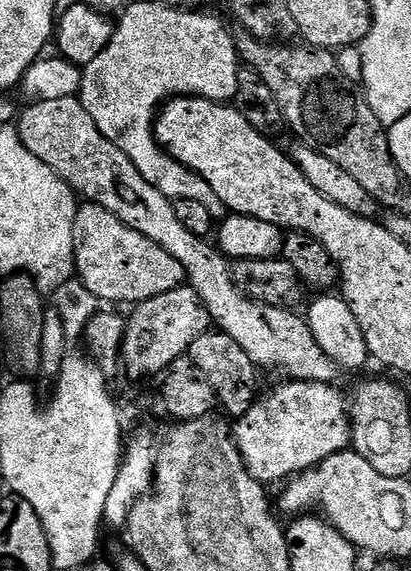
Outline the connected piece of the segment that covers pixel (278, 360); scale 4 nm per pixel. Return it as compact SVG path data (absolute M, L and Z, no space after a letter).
M81 97L31 101L29 105L16 120L24 148L28 148L36 160L44 160L52 172L59 174L73 188L75 195L108 208L108 212L124 220L128 228L136 228L136 232L160 244L164 252L176 256L186 273L186 282L208 308L211 323L223 334L232 336L232 340L248 352L255 366L283 370L287 379L300 382L334 384L339 381L340 367L324 348L320 348L320 344L316 344L316 336L312 336L305 317L285 306L269 306L247 298L234 280L231 259L217 245L192 236L192 232L176 220L173 201L166 198L164 192L152 188L152 184L136 172L136 164L132 164L132 160L128 160L128 156L124 156L124 152L120 152L100 128L96 128Z

